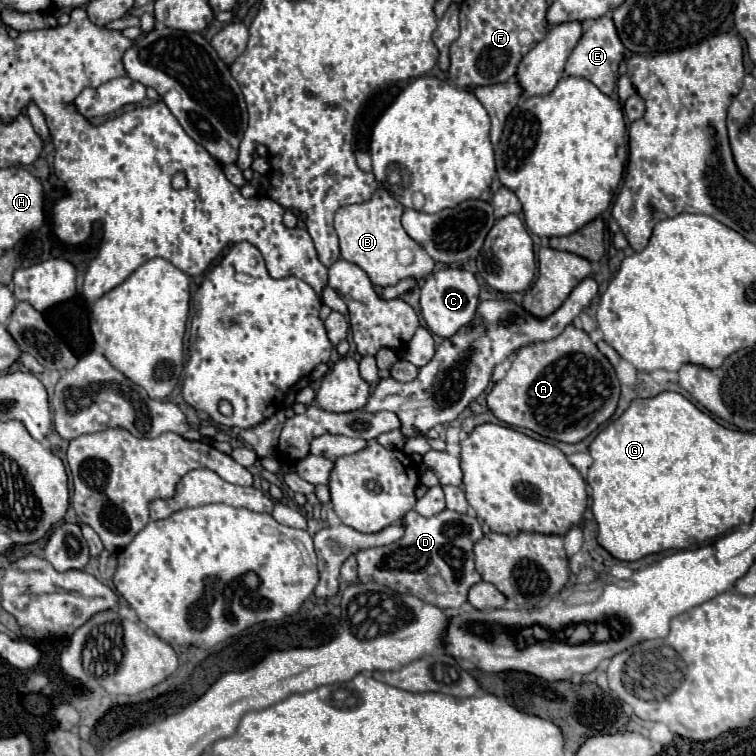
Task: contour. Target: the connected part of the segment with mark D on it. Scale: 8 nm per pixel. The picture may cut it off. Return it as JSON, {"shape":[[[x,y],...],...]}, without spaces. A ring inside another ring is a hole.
{"shape":[[[410,510],[404,514],[400,524],[404,526],[404,536],[398,542],[356,552],[358,580],[380,582],[390,590],[424,598],[424,602],[432,602],[440,608],[460,608],[468,598],[470,586],[482,580],[482,576],[474,570],[472,554],[472,546],[484,536],[480,522],[452,510],[442,510],[432,518],[424,518]],[[430,578],[442,578],[446,592],[436,592],[428,582]]]}

